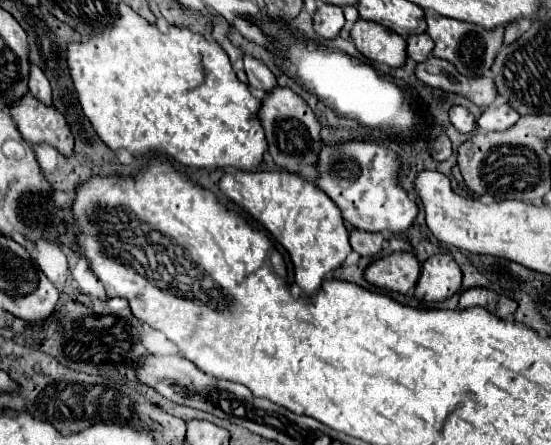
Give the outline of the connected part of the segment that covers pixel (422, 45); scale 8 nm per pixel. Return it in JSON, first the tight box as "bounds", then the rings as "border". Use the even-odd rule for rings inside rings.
{"bounds":[408,33,434,63],"border":[[[426,33],[408,37],[408,57],[412,57],[416,63],[426,61],[430,57],[432,49],[434,49],[434,41]]]}

